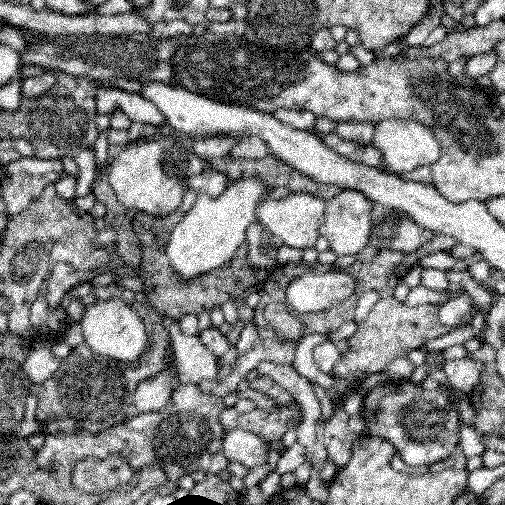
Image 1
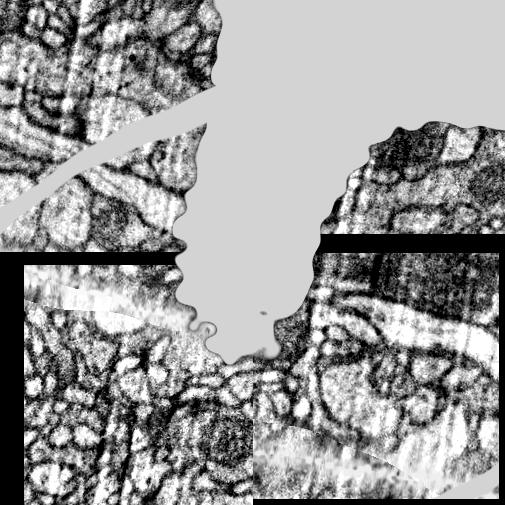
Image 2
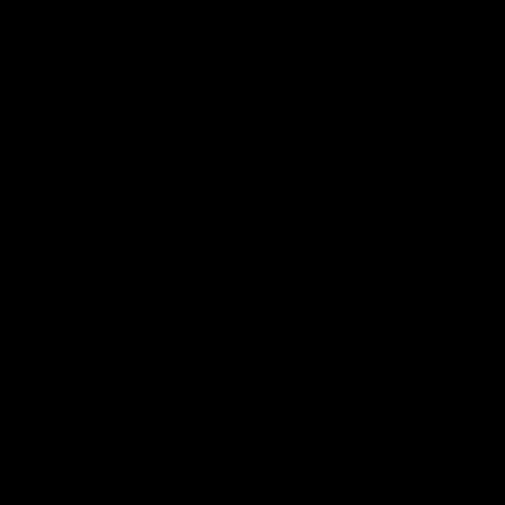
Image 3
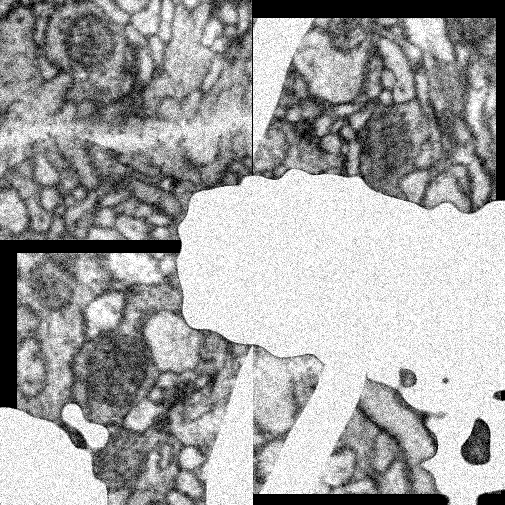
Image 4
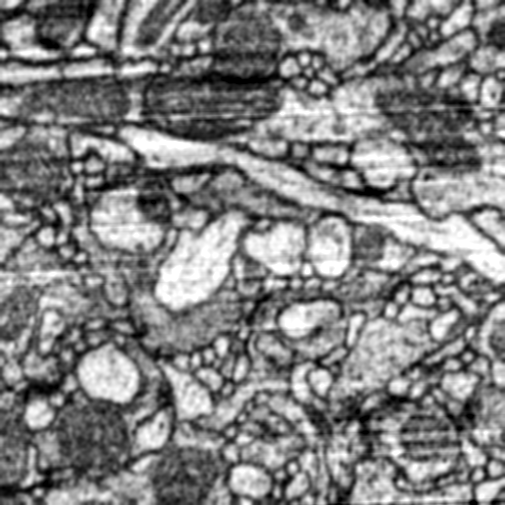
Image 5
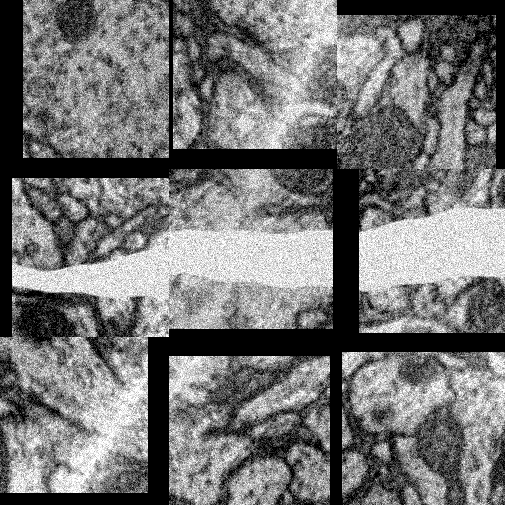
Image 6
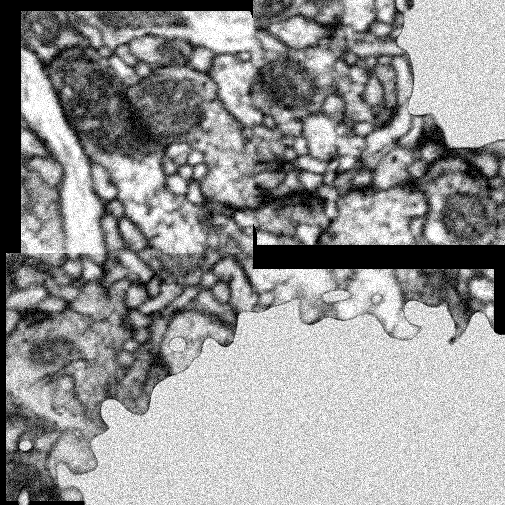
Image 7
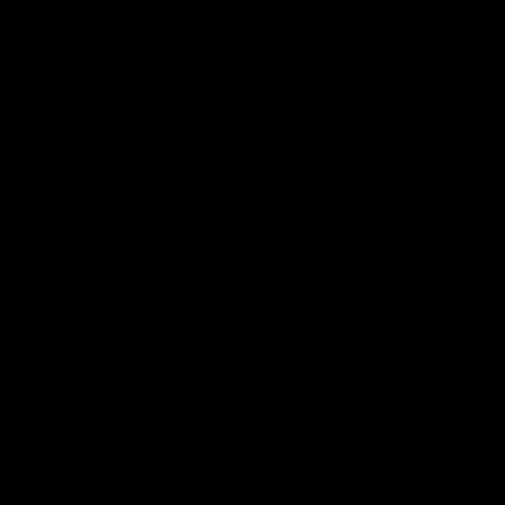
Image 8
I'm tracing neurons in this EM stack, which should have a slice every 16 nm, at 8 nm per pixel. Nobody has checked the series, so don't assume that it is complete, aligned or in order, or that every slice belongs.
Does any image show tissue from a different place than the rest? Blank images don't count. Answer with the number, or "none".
6

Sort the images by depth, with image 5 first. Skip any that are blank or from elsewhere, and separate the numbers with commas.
5, 1, 7, 4, 2

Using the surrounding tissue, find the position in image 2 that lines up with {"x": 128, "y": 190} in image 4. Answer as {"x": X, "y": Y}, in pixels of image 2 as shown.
{"x": 58, "y": 361}

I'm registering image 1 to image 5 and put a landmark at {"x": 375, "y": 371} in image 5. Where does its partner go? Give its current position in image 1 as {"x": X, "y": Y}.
{"x": 381, "y": 350}

